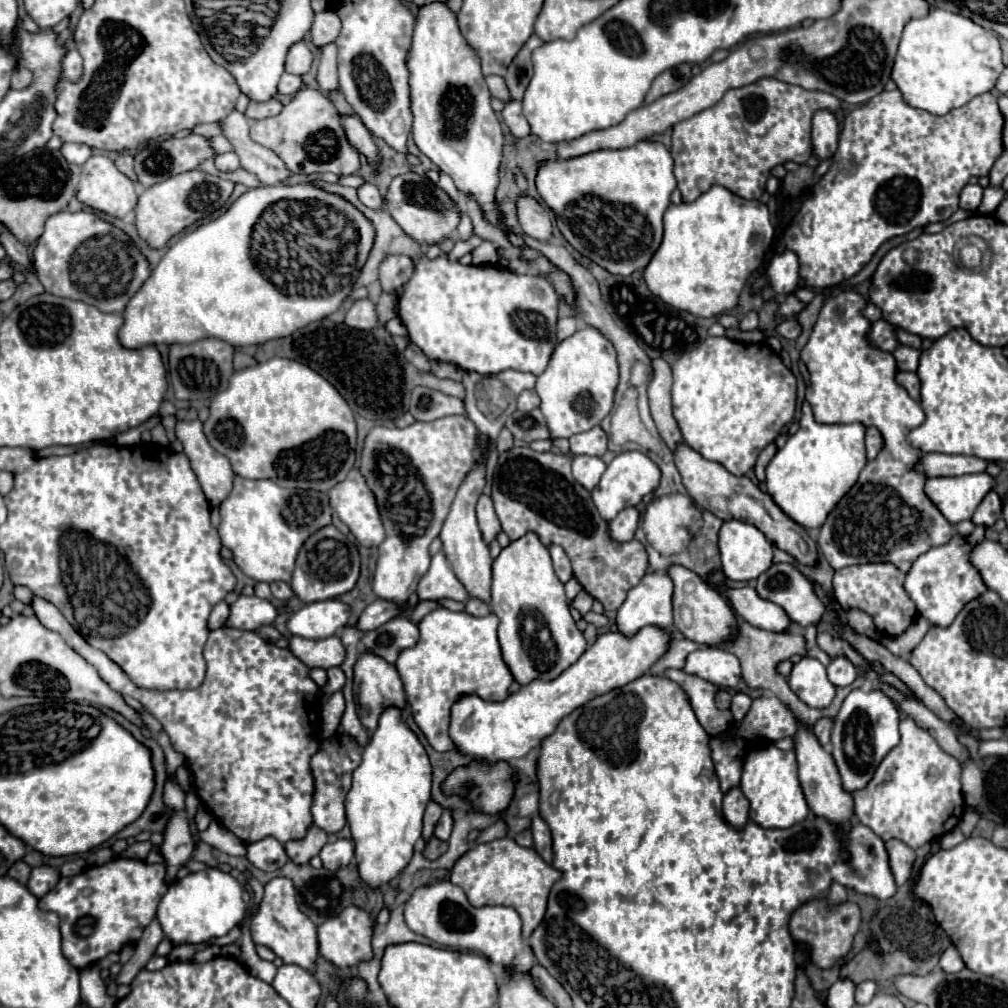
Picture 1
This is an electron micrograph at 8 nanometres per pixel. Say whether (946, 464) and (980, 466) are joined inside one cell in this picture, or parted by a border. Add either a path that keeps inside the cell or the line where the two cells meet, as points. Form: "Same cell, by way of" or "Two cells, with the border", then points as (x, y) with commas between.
Same cell, by way of (953, 462), (964, 466)

